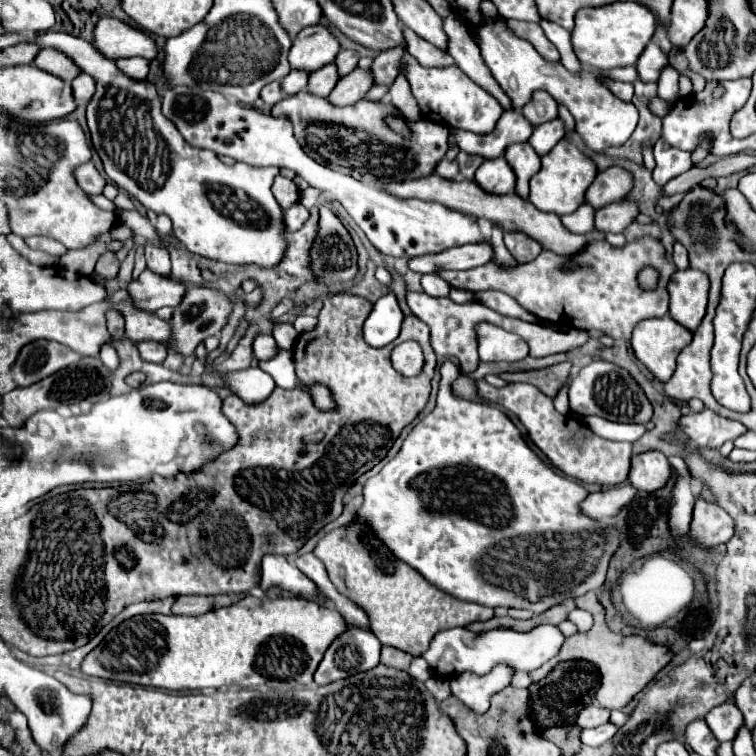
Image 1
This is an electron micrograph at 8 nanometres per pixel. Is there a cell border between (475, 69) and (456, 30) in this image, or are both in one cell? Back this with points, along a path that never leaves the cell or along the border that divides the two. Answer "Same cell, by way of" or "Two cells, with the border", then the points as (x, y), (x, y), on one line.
Same cell, by way of (457, 54)

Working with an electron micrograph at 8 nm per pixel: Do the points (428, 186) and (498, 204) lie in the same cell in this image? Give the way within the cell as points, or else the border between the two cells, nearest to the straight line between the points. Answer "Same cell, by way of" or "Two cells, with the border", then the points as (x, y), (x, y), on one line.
Same cell, by way of (461, 195)

